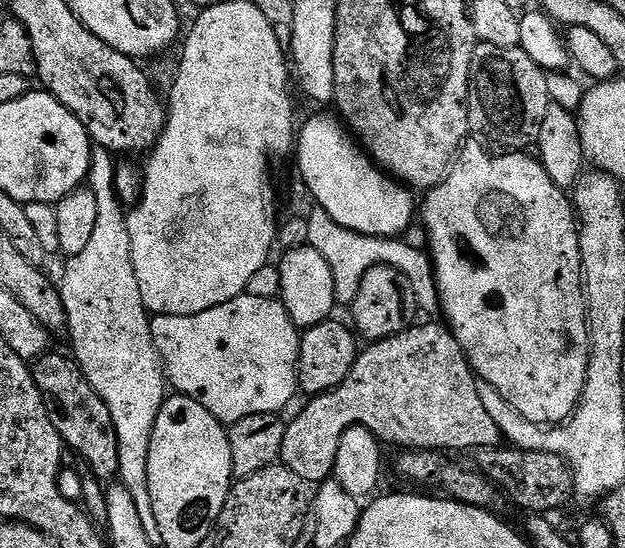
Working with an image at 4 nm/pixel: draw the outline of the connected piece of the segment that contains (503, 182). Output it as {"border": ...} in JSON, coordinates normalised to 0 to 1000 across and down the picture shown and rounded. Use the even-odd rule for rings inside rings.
{"border":[[[749,252],[728,296],[723,297],[720,312],[699,339],[682,350],[683,365],[678,370],[675,365],[674,370],[674,400],[677,392],[677,414],[683,420],[682,449],[686,453],[686,480],[688,485],[690,480],[696,485],[696,516],[702,522],[702,553],[709,558],[707,580],[731,615],[762,686],[771,697],[789,703],[789,710],[795,710],[795,717],[802,717],[802,724],[808,724],[814,739],[821,739],[821,746],[834,754],[834,761],[870,776],[902,772],[920,750],[930,717],[936,710],[946,622],[934,546],[933,476],[926,453],[928,412],[920,380],[909,350],[880,327],[878,316],[854,281],[819,274],[816,279],[802,279],[808,283],[798,283],[790,290],[765,259],[768,259],[765,252]]]}

